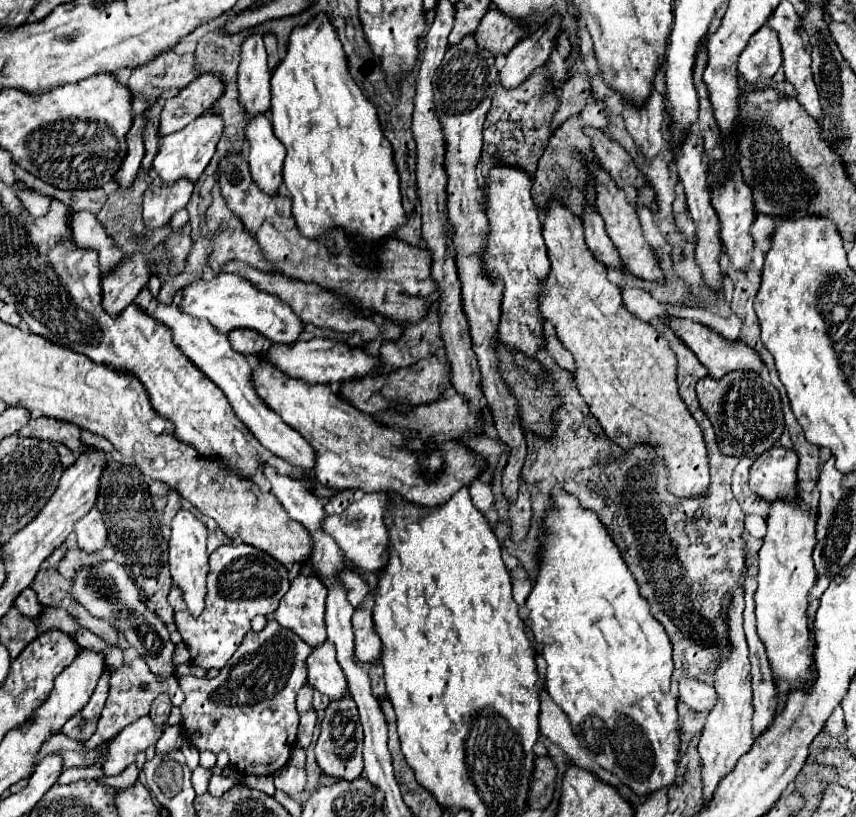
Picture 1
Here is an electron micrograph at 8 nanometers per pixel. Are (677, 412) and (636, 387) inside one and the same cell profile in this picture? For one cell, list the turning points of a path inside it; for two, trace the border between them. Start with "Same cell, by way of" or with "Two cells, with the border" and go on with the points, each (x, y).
Same cell, by way of (663, 401)

